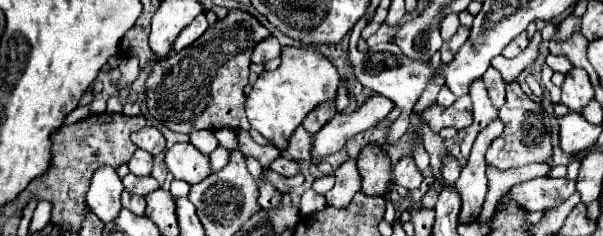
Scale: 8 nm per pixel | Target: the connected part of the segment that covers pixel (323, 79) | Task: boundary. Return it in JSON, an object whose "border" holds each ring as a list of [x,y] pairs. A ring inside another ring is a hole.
{"border":[[[282,47],[280,59],[282,63],[276,71],[258,75],[250,95],[246,95],[246,115],[252,129],[284,151],[290,133],[302,123],[302,119],[322,101],[334,99],[340,75],[330,59],[312,47]]]}

